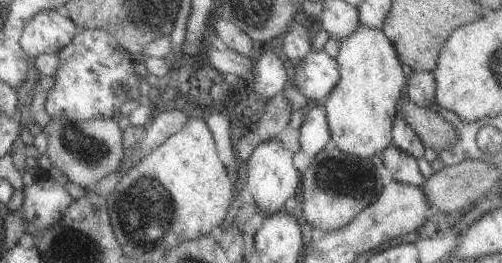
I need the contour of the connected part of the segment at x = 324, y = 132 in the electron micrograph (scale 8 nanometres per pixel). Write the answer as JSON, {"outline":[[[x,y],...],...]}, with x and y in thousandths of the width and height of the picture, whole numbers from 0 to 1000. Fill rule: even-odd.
{"outline":[[[641,392],[620,395],[618,418],[604,449],[596,483],[596,567],[606,589],[624,593],[641,563],[653,555],[653,506],[647,430]]]}

